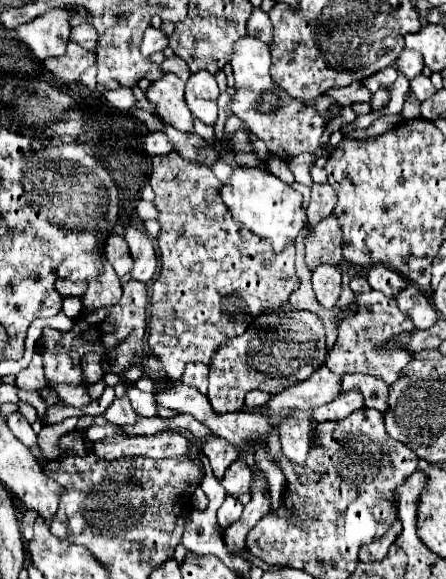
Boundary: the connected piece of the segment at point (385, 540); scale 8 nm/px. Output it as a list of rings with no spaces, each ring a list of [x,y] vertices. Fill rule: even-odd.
[[[394,521],[392,527],[386,531],[386,535],[382,535],[378,541],[374,541],[374,543],[370,543],[370,545],[364,545],[364,547],[360,549],[358,559],[360,559],[362,563],[382,561],[382,557],[386,557],[386,553],[388,553],[388,547],[392,545],[392,541],[400,535],[400,529],[402,529],[400,521]]]

